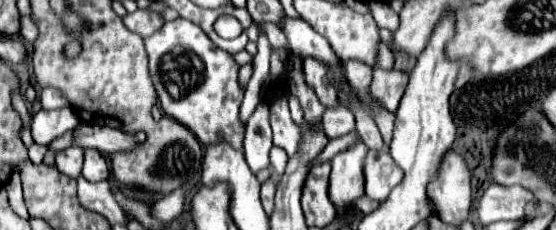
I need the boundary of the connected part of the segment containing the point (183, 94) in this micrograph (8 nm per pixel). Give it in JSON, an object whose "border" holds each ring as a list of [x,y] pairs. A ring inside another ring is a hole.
{"border":[[[183,18],[167,22],[159,32],[145,38],[145,48],[163,112],[189,128],[205,146],[227,142],[233,144],[235,150],[243,150],[245,124],[239,118],[239,106],[245,88],[239,84],[239,64],[233,56],[215,48],[197,24]],[[169,84],[175,84],[179,94],[171,94]]]}

